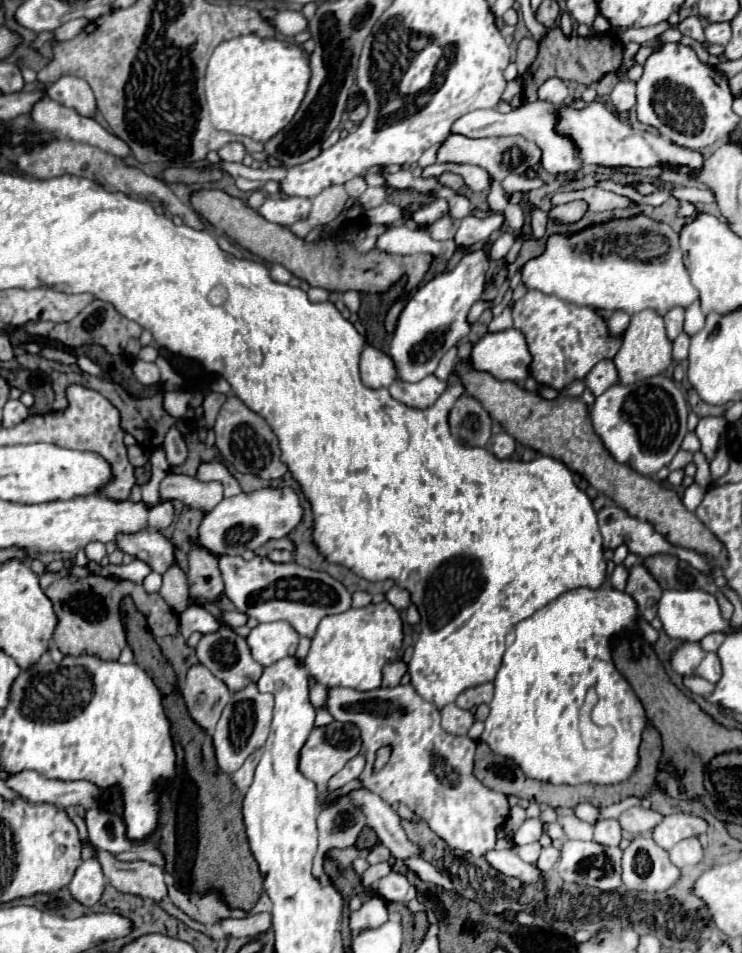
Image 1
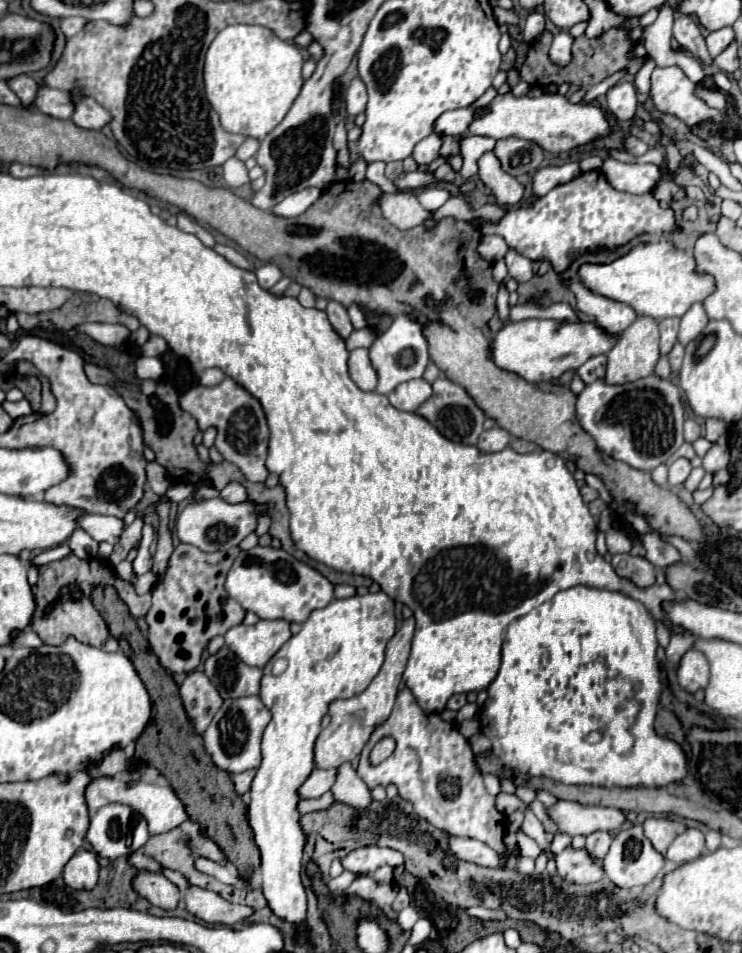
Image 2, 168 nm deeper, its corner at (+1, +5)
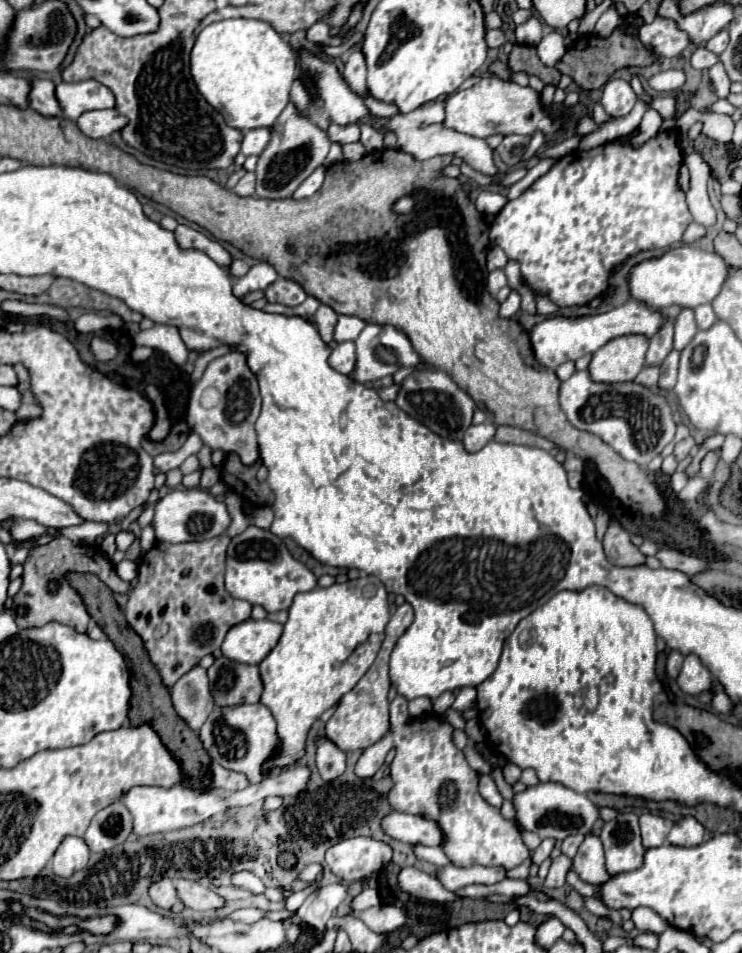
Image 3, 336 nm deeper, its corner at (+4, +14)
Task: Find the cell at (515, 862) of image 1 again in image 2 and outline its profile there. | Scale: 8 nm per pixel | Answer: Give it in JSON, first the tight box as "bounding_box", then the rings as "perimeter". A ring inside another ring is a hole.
{"bounding_box":[450,838,506,868],"perimeter":[[[450,838],[450,850],[456,858],[468,860],[480,866],[492,866],[492,868],[506,868],[506,860],[496,850],[490,850],[484,842],[468,840],[468,838]]]}

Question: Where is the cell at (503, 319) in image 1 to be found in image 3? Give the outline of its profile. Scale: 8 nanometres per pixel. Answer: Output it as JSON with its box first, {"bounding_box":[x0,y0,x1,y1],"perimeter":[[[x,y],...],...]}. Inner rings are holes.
{"bounding_box":[487,269,507,295],"perimeter":[[[501,269],[489,273],[489,277],[487,277],[487,287],[489,287],[489,293],[491,293],[491,295],[497,295],[497,291],[499,291],[501,287],[505,287],[505,285],[507,285],[507,277],[505,277],[505,273],[503,273]]]}

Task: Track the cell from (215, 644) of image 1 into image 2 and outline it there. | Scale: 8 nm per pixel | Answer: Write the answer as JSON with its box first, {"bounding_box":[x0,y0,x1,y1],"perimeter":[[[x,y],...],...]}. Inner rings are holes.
{"bounding_box":[204,646,262,698],"perimeter":[[[228,646],[204,660],[204,672],[222,698],[240,698],[258,694],[262,670],[244,664]]]}

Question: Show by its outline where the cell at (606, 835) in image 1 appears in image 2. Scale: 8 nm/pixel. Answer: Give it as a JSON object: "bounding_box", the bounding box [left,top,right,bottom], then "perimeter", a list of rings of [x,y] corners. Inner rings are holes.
{"bounding_box":[586,830,612,858],"perimeter":[[[598,830],[586,838],[586,850],[596,858],[604,858],[610,848],[610,842],[612,842],[612,836],[604,830]]]}

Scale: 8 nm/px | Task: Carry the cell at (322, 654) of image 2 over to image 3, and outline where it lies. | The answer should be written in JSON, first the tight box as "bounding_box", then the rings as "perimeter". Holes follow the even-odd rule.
{"bounding_box":[259,575,389,767],"perimeter":[[[373,575],[333,583],[331,587],[315,587],[293,597],[283,635],[259,665],[265,685],[261,703],[273,713],[281,737],[281,753],[269,765],[287,767],[295,763],[303,755],[313,721],[349,693],[367,673],[389,623],[387,609],[387,591]]]}

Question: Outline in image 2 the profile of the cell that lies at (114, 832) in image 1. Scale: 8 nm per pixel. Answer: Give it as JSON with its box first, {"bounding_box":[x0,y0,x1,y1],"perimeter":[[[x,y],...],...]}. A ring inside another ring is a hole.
{"bounding_box":[86,802,150,860],"perimeter":[[[114,802],[98,808],[90,820],[86,838],[100,856],[116,860],[142,848],[150,838],[150,832],[146,820],[136,816],[130,806]],[[132,820],[136,820],[134,828],[130,826]]]}

